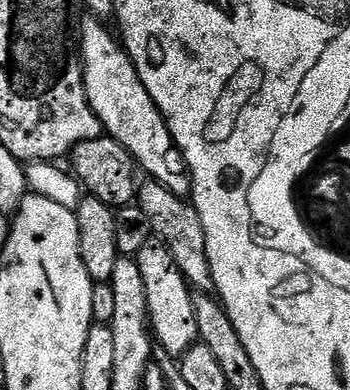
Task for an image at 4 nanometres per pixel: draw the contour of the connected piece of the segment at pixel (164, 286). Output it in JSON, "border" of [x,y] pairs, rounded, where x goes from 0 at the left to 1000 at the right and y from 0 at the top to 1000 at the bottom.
{"border":[[[460,613],[420,615],[380,664],[403,692],[403,713],[414,713],[420,808],[431,823],[440,879],[489,913],[520,918],[554,882],[571,879],[563,795],[551,790],[551,738],[517,703],[494,651]]]}

